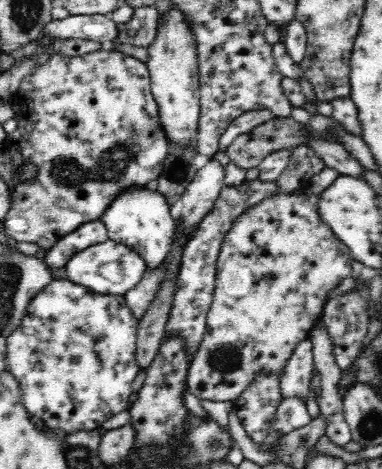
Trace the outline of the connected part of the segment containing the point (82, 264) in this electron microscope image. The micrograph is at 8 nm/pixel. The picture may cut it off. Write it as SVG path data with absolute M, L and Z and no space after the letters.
M107 238L102 243L88 246L79 251L79 254L71 256L65 263L64 270L69 281L86 286L90 291L121 296L139 284L145 274L146 261L137 251Z

